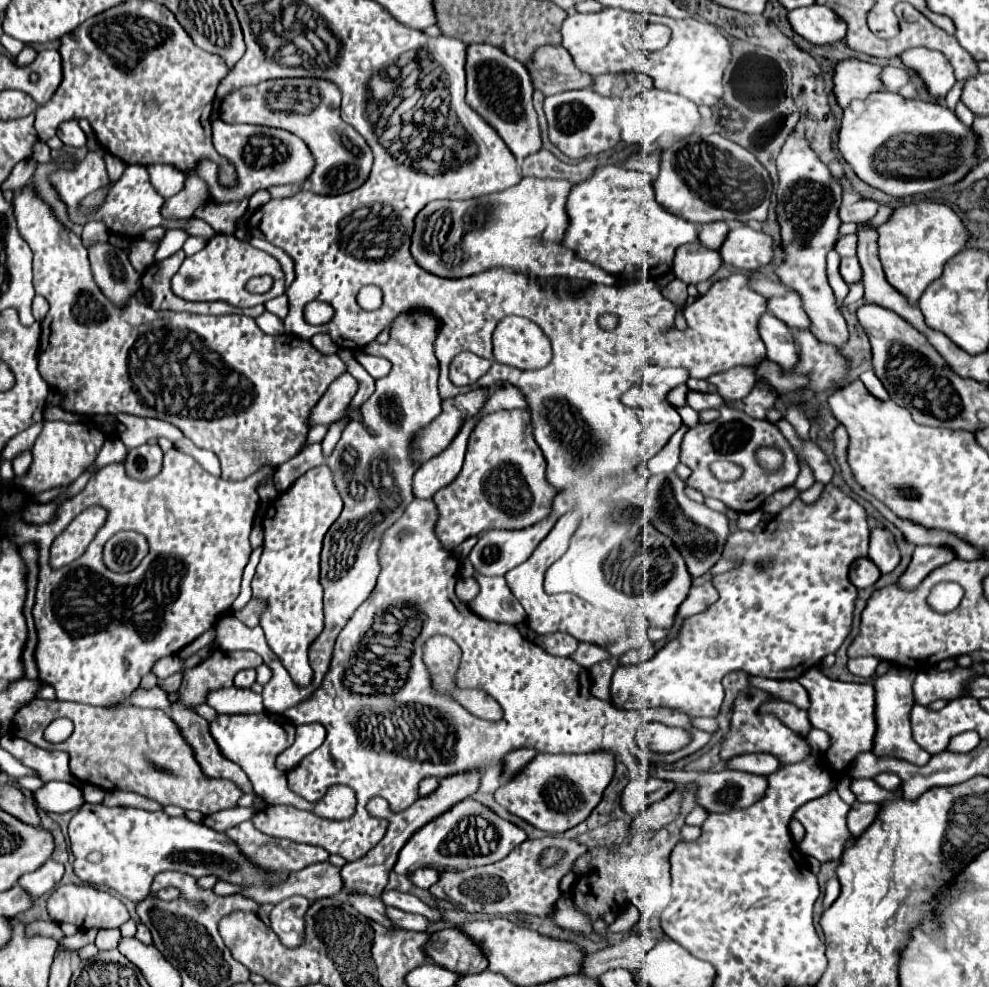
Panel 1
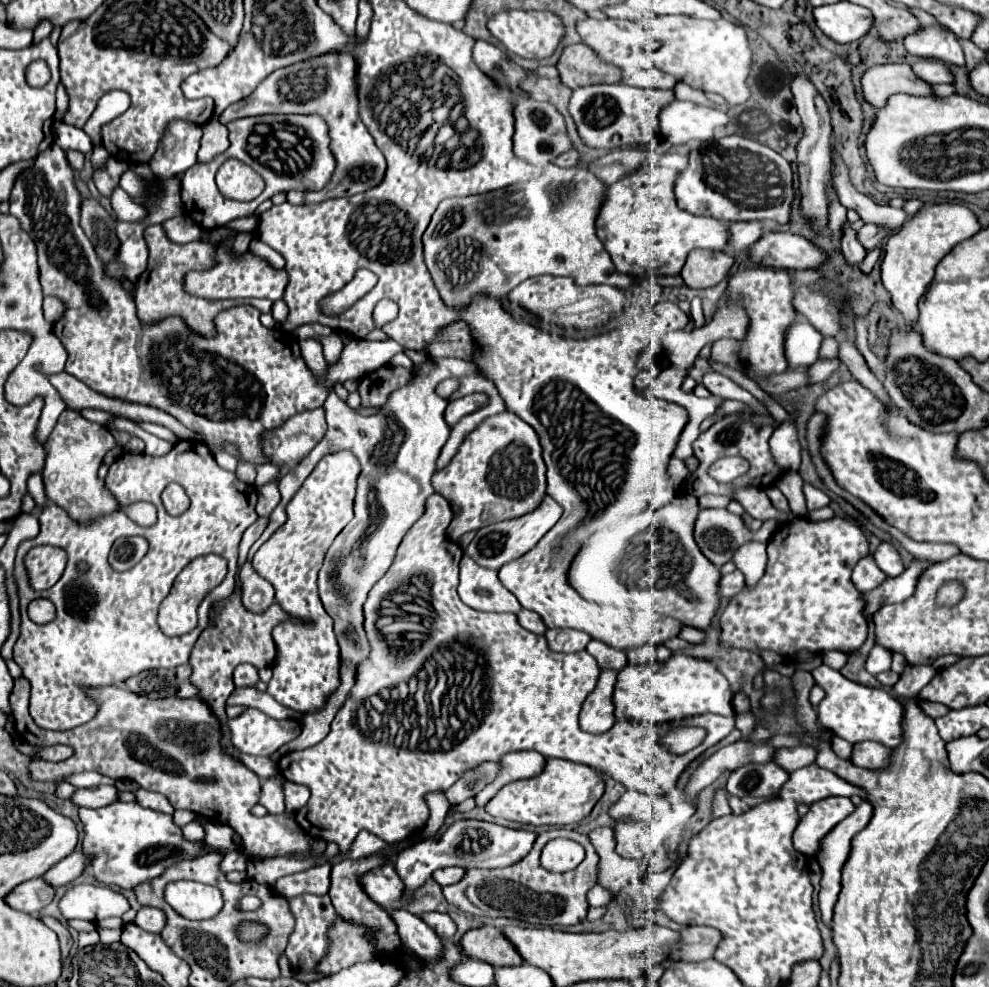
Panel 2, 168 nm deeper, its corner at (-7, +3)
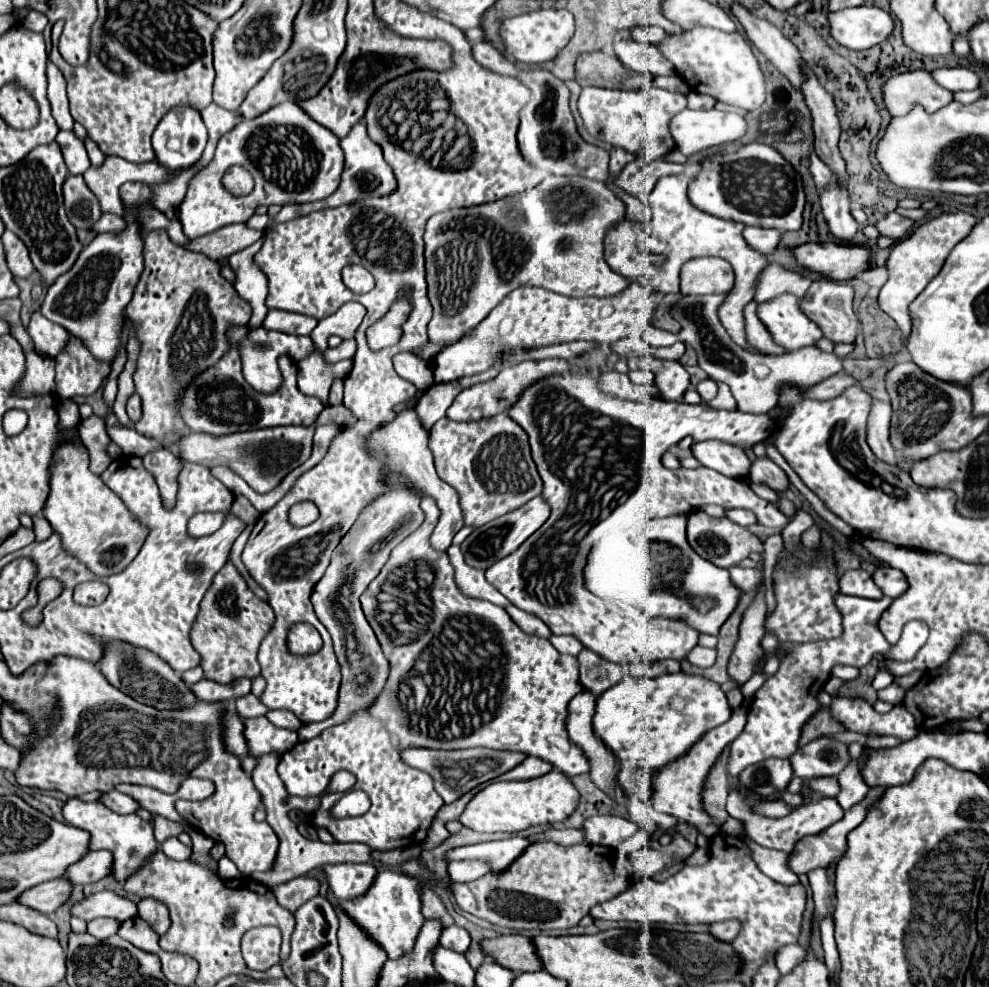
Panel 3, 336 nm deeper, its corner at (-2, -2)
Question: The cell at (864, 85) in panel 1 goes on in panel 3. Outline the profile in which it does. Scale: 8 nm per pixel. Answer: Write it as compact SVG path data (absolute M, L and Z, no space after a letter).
M907 71L887 79L883 95L885 107L893 117L907 115L915 105L933 113L953 101L953 93L941 87L929 71Z

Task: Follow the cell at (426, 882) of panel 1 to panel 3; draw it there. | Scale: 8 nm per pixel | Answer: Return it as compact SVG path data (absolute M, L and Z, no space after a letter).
M451 861L449 863L449 879L453 883L469 883L473 879L483 877L485 873L489 873L491 867L487 861Z

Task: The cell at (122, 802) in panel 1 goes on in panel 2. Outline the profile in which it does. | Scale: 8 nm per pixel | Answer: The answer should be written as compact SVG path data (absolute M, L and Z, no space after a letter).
M138 788L134 794L136 794L136 802L142 804L144 808L152 808L152 810L166 812L166 814L172 814L172 812L174 812L172 804L170 804L168 798L162 796L162 794L154 794L154 792L144 790L144 788Z

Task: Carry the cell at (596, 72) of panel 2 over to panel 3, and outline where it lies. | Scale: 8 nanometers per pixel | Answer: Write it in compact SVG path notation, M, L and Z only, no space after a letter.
M593 51L583 53L581 59L577 59L577 81L581 87L595 85L595 87L607 87L607 89L643 89L651 85L649 75L635 73L627 69L615 55Z

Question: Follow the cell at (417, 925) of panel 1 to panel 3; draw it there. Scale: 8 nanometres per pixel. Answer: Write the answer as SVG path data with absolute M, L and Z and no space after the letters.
M457 925L445 927L445 933L441 935L441 947L457 953L467 953L469 945L471 945L471 935L463 927Z

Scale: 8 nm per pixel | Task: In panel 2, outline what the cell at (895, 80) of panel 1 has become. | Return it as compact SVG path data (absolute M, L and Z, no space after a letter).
M922 60L912 64L912 70L918 78L926 80L928 84L952 84L954 76L950 74L950 70L946 68L946 64L942 64L940 60Z

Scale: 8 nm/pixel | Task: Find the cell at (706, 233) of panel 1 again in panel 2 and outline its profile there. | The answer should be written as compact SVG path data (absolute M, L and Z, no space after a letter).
M734 222L730 226L730 240L728 240L728 252L738 254L744 252L758 236L762 236L762 222Z

